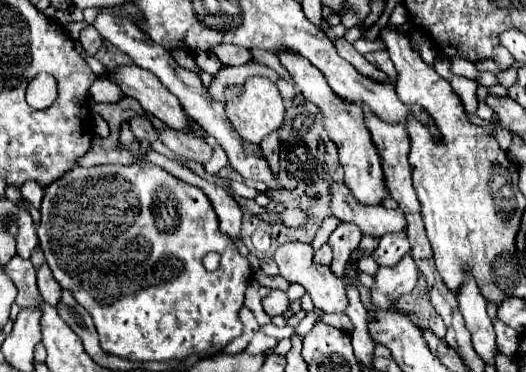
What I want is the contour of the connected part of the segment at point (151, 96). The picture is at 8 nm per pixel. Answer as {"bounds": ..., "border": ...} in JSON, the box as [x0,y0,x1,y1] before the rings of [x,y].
{"bounds":[106,65,206,141],"border":[[[136,65],[122,67],[112,73],[108,71],[106,77],[110,77],[110,75],[116,75],[116,83],[124,91],[124,95],[134,97],[148,113],[156,115],[170,129],[176,129],[176,131],[192,129],[196,137],[200,137],[202,141],[206,139],[204,129],[198,123],[194,127],[190,125],[190,119],[188,119],[186,111],[180,107],[180,101],[156,79],[156,75],[152,75],[150,71],[144,71]]]}

